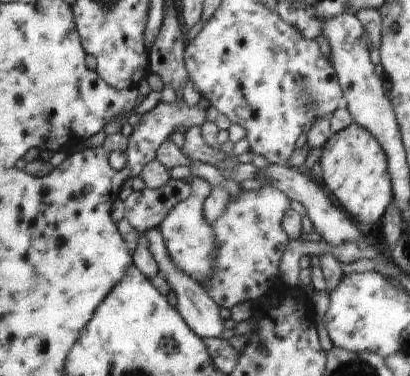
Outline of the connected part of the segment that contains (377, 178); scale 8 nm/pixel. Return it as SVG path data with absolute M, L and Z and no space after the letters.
M357 123L334 133L322 147L320 165L322 179L340 207L365 225L383 220L385 209L392 203L392 185L387 158L379 142Z

